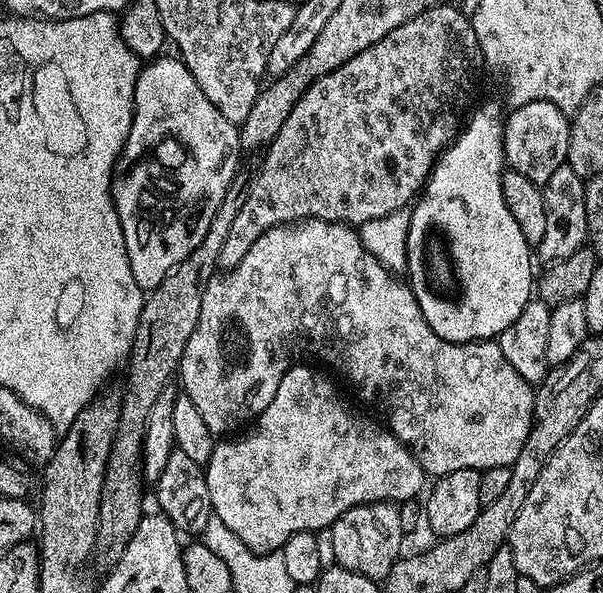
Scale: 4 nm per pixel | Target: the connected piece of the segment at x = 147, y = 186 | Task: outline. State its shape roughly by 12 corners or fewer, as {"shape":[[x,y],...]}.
{"shape":[[180,57],[137,75],[113,207],[152,292],[199,247],[241,136]]}

